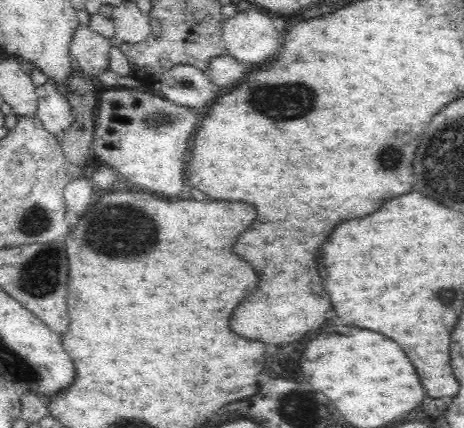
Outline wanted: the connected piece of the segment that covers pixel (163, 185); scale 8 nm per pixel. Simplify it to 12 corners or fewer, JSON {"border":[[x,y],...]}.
{"border":[[102,90],[91,151],[140,191],[184,191],[192,106]]}

